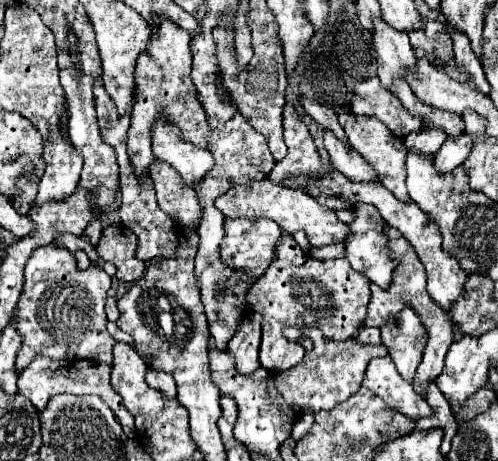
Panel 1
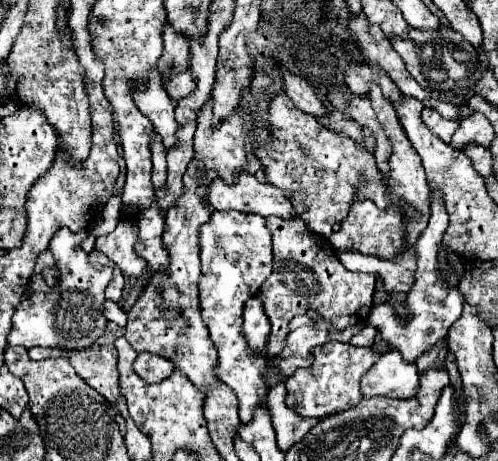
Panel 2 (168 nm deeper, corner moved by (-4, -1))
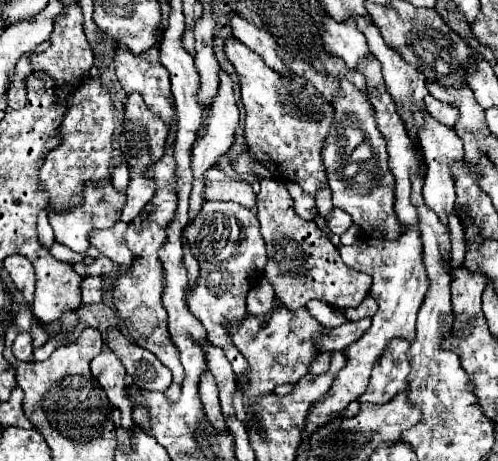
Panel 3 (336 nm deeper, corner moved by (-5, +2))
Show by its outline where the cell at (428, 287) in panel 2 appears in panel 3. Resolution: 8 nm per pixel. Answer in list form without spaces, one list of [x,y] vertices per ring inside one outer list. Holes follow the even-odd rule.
[[[419,113],[417,119],[421,119],[421,125],[423,125],[419,145],[427,161],[427,173],[423,181],[423,199],[425,199],[425,205],[437,213],[439,221],[443,225],[449,225],[447,219],[453,213],[453,205],[455,205],[455,187],[453,187],[453,175],[449,175],[449,163],[453,163],[453,159],[463,159],[461,139],[457,139],[453,129],[445,127],[443,123],[437,123],[429,113],[427,115]]]

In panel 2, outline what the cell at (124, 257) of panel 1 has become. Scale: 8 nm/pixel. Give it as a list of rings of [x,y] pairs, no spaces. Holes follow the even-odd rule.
[[[120,220],[114,232],[96,238],[96,250],[106,254],[124,276],[140,276],[146,270],[146,262],[134,254],[134,244],[138,240],[138,226],[130,220]]]

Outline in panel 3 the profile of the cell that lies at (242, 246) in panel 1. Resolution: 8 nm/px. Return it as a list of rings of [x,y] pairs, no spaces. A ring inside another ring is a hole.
[[[205,201],[201,215],[197,215],[197,219],[193,219],[193,223],[187,227],[185,237],[189,239],[193,257],[197,257],[201,267],[201,279],[197,279],[197,287],[189,287],[187,291],[189,309],[203,323],[209,343],[223,349],[235,371],[237,387],[245,389],[249,363],[231,343],[231,333],[225,331],[225,327],[227,323],[241,323],[241,319],[245,319],[247,293],[253,283],[259,283],[267,265],[267,249],[259,233],[257,215],[251,209],[241,207],[239,203]]]

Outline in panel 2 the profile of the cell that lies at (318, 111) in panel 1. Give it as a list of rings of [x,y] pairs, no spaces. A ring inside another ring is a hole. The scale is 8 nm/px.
[[[280,68],[280,70],[282,70],[284,92],[294,102],[294,106],[298,106],[302,112],[308,112],[312,116],[326,114],[324,104],[316,98],[314,90],[308,86],[308,82],[304,82],[304,78],[292,74],[290,70],[284,70],[284,68]]]

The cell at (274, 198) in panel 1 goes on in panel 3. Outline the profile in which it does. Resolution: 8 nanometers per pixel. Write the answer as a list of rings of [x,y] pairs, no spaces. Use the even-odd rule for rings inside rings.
[[[211,167],[205,173],[205,183],[207,183],[205,185],[207,201],[233,201],[247,209],[253,209],[257,205],[257,195],[251,183],[241,179],[231,179],[217,167]]]

